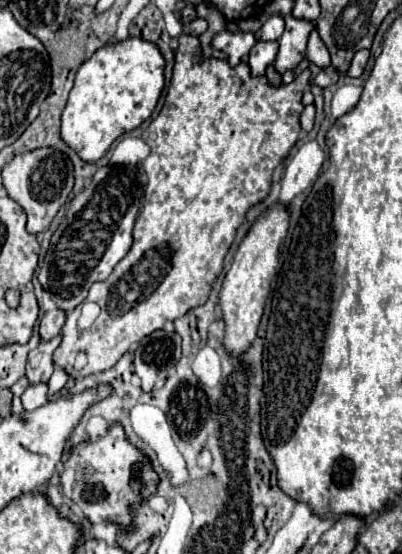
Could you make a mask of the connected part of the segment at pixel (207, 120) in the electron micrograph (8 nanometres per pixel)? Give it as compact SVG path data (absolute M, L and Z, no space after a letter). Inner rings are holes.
M184 33L178 37L174 75L164 107L142 133L144 143L150 147L150 155L144 161L148 187L144 209L134 229L134 245L128 257L124 257L124 261L120 261L120 265L116 265L116 269L110 273L108 281L94 283L90 287L88 301L94 301L102 307L100 317L92 327L78 329L76 325L80 307L68 313L66 325L62 329L62 343L54 353L54 363L64 367L72 379L76 379L76 375L84 377L110 369L134 343L156 329L162 329L166 321L174 321L204 303L212 283L218 277L218 271L222 271L222 261L234 243L238 227L246 221L248 211L268 197L274 169L284 157L288 157L302 131L302 91L310 83L311 71L304 69L290 85L282 83L280 87L270 85L266 75L250 77L248 89L246 75L252 75L248 63L230 67L224 59L204 59L198 37ZM78 351L86 351L88 355L88 363L80 371L74 369Z

